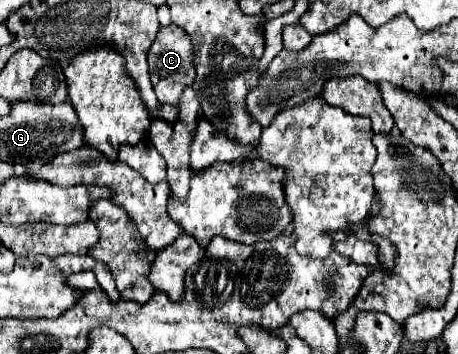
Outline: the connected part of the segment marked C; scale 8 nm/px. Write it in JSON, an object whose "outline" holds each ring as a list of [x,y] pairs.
{"outline":[[[176,25],[160,27],[160,31],[150,47],[148,65],[150,65],[152,87],[158,95],[158,101],[168,103],[168,105],[176,105],[178,99],[182,97],[184,89],[190,87],[194,83],[194,77],[196,77],[196,71],[192,65],[192,43],[190,43],[190,37],[186,35],[186,31],[176,27]]]}

